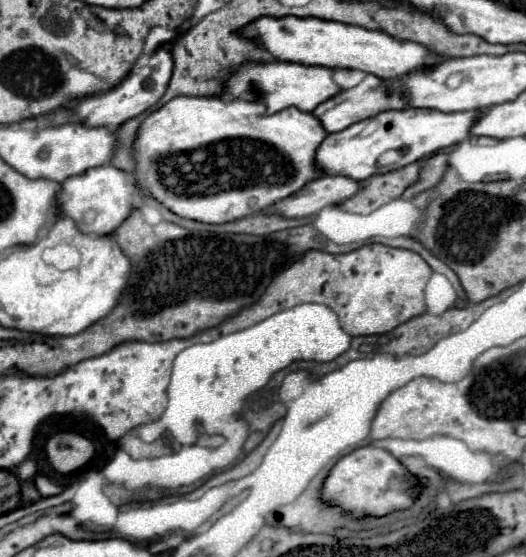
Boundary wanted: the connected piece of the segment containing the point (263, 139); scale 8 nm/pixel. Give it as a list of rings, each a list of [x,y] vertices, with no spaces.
[[[180,96],[152,112],[140,126],[134,154],[136,154],[136,186],[140,196],[152,194],[168,210],[182,218],[204,224],[226,224],[248,214],[258,214],[278,200],[288,198],[306,182],[320,178],[324,172],[316,166],[316,150],[328,136],[322,122],[308,112],[290,106],[276,114],[266,114],[260,102],[246,102],[242,98],[196,98]]]

